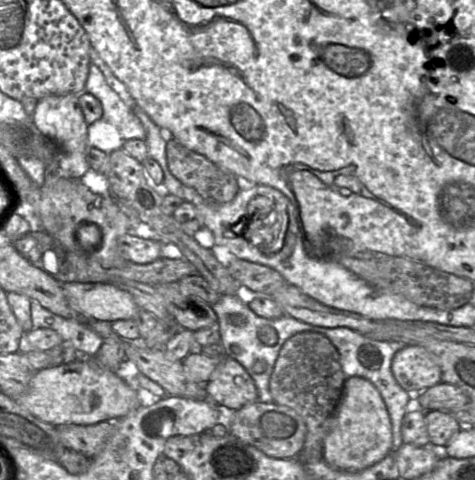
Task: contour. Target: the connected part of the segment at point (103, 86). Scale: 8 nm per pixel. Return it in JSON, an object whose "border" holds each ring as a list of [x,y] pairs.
{"border":[[[95,54],[92,55],[92,62],[89,66],[88,77],[86,80],[85,90],[95,96],[102,104],[103,108],[103,115],[106,121],[113,124],[119,131],[122,139],[124,141],[130,139],[141,139],[145,140],[146,131],[139,120],[139,118],[134,114],[131,108],[129,108],[119,97],[119,95],[106,83],[103,74],[101,73],[98,66],[94,63],[93,57]]]}

